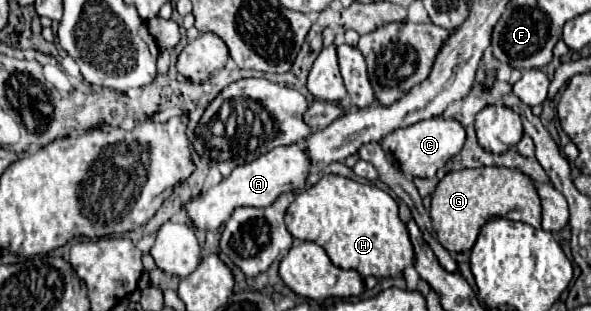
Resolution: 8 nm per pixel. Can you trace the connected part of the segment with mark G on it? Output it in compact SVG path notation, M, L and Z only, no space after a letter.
M491 166L449 172L437 184L431 200L433 230L449 252L469 252L477 240L481 226L495 216L519 220L531 224L533 228L541 226L541 200L537 196L533 180L527 174L511 168Z

